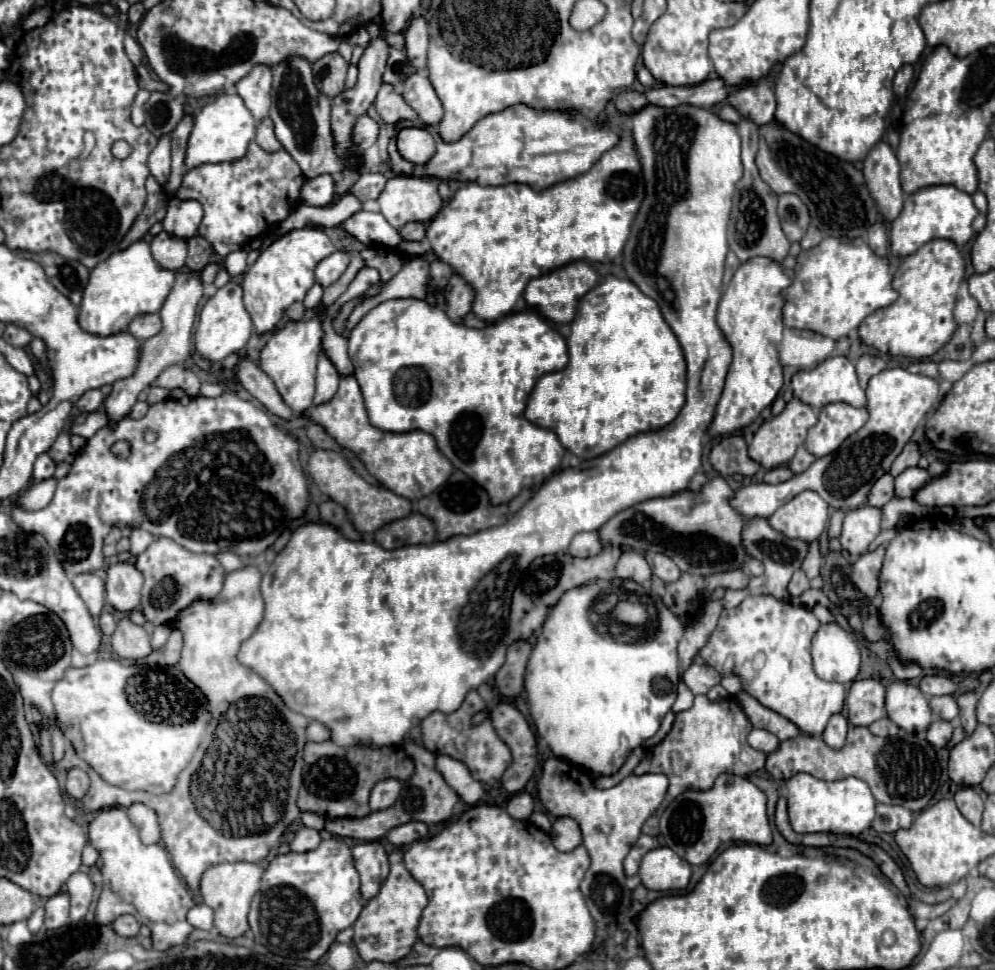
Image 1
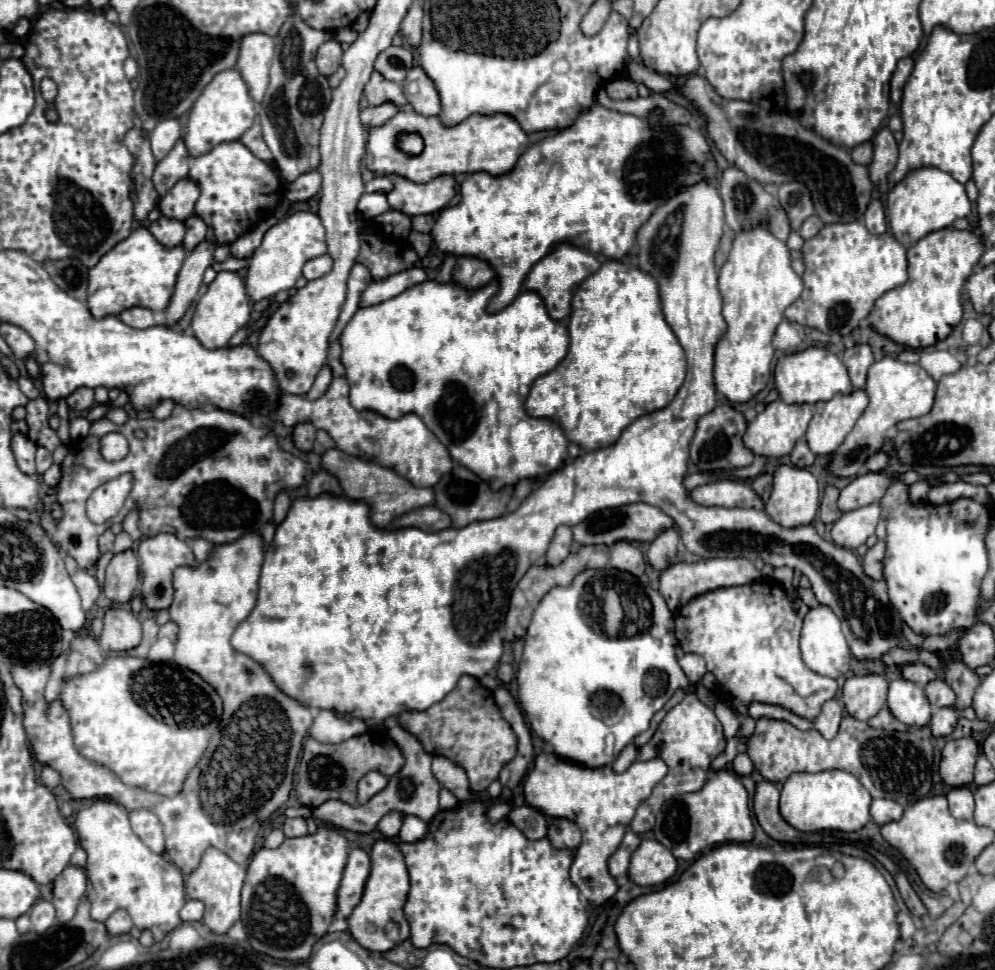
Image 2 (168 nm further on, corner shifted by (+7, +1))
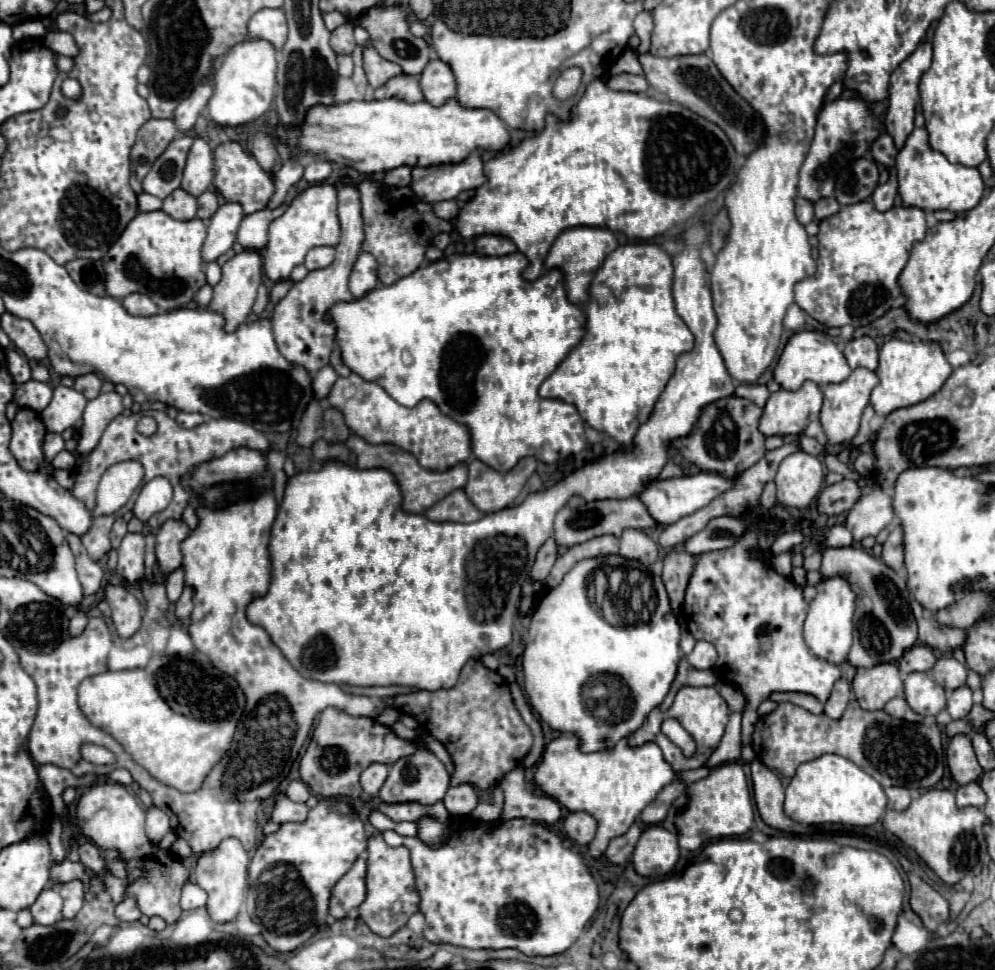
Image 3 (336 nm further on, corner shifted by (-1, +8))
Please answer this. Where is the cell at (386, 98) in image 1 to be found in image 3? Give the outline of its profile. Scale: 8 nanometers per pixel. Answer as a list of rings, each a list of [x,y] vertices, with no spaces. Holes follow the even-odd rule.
[[[366,47],[364,49],[364,71],[366,71],[366,77],[370,81],[370,85],[374,89],[382,87],[388,79],[392,77],[398,77],[402,75],[404,71],[400,69],[400,65],[392,63],[392,61],[384,61],[374,47]]]

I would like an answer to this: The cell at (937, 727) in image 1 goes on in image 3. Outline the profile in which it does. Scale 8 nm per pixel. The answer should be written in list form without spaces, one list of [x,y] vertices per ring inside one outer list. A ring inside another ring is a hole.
[[[960,687],[948,695],[946,709],[952,719],[962,719],[972,709],[972,691],[968,687]]]

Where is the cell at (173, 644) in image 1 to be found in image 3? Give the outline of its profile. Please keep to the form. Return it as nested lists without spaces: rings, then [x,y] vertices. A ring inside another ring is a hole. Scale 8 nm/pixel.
[[[184,587],[184,593],[182,593],[182,597],[178,599],[174,613],[176,613],[176,617],[178,617],[180,621],[184,621],[184,619],[190,617],[190,613],[192,613],[192,587]]]

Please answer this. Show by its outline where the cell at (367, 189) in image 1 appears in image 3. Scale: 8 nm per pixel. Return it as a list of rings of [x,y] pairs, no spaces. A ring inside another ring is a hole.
[[[396,167],[384,173],[384,183],[390,187],[406,187],[410,183],[410,167]]]

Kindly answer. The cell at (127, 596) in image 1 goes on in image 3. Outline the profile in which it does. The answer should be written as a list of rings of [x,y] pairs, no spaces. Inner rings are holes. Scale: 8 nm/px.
[[[126,533],[122,545],[118,547],[116,573],[128,583],[136,583],[144,577],[144,535]]]

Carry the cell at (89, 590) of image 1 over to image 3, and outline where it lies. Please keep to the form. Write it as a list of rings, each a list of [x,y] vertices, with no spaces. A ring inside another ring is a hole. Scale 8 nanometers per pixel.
[[[66,533],[66,539],[70,543],[70,549],[74,551],[76,557],[76,571],[78,571],[78,579],[82,583],[82,589],[86,595],[94,595],[100,587],[102,587],[102,579],[104,579],[104,571],[102,567],[92,561],[84,549],[84,545],[80,543],[78,535]]]

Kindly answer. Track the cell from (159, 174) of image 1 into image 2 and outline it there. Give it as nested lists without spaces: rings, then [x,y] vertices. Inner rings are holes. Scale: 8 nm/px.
[[[178,118],[162,120],[150,132],[150,144],[152,144],[152,152],[154,152],[156,162],[162,160],[172,150],[176,140],[180,140],[180,136],[182,136],[182,128],[180,128],[180,120]]]

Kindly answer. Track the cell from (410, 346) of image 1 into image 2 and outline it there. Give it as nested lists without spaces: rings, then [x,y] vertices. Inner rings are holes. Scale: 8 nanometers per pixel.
[[[426,280],[424,284],[416,284],[412,288],[408,288],[408,292],[402,292],[400,296],[394,296],[392,300],[384,300],[380,304],[374,304],[372,308],[360,308],[356,312],[356,316],[352,316],[352,320],[346,324],[342,336],[340,336],[340,346],[342,346],[342,364],[346,368],[346,380],[350,384],[350,402],[356,410],[374,410],[386,418],[402,418],[404,414],[418,414],[424,424],[438,436],[438,440],[448,448],[450,456],[460,462],[462,466],[466,466],[468,470],[472,470],[476,476],[480,476],[482,480],[486,480],[490,484],[492,490],[500,490],[506,484],[516,484],[522,478],[536,478],[536,476],[546,476],[554,470],[558,470],[566,460],[568,460],[568,438],[564,436],[562,428],[548,418],[532,418],[526,414],[524,402],[526,396],[534,384],[536,378],[552,372],[560,360],[566,356],[568,352],[568,330],[562,322],[552,320],[544,300],[540,298],[538,292],[532,290],[524,290],[522,294],[516,296],[516,300],[506,306],[500,312],[490,314],[488,312],[488,302],[490,298],[498,292],[498,280],[490,280],[488,284],[476,288],[476,290],[468,290],[456,282],[436,282],[436,280]]]

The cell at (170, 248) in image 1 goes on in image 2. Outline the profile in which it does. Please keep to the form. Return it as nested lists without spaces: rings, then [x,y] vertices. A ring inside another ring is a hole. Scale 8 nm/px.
[[[160,216],[156,222],[150,224],[150,232],[158,238],[160,244],[172,248],[172,246],[182,244],[182,238],[184,238],[186,226],[184,226],[182,220],[168,218],[168,216]]]

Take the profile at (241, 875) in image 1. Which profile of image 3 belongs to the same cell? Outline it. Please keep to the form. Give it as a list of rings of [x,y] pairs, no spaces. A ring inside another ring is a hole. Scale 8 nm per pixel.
[[[224,839],[216,849],[204,853],[198,859],[194,869],[194,881],[208,893],[206,909],[216,923],[228,923],[238,915],[248,893],[248,863],[250,857],[242,843],[236,839]]]

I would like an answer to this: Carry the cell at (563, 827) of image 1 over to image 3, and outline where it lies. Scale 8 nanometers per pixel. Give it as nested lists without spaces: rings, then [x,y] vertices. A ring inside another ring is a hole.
[[[568,813],[568,817],[564,819],[564,829],[566,835],[578,843],[578,845],[588,845],[594,835],[596,835],[596,821],[588,815],[588,813]]]

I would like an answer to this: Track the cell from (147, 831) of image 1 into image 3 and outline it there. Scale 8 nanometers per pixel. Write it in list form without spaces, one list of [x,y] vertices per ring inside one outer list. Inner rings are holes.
[[[152,807],[146,813],[146,835],[152,843],[160,843],[160,839],[170,831],[170,819],[164,811]]]

